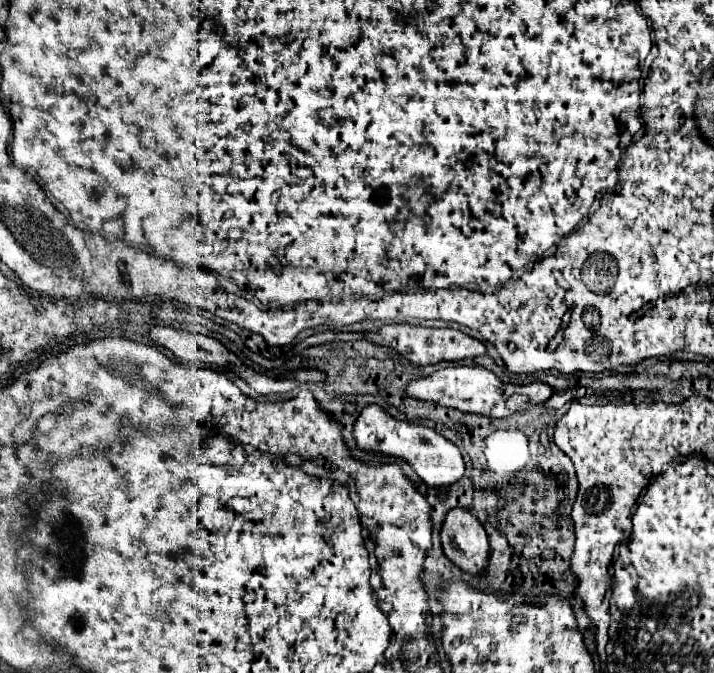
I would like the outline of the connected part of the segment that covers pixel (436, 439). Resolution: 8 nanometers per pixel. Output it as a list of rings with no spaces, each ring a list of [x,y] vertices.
[[[369,404],[361,410],[355,422],[355,440],[363,450],[375,450],[405,458],[413,466],[413,470],[421,476],[421,480],[429,486],[451,486],[465,474],[463,456],[451,440],[447,440],[445,436],[437,434],[427,426],[397,420],[391,414],[387,414],[385,408],[381,408],[379,404]]]

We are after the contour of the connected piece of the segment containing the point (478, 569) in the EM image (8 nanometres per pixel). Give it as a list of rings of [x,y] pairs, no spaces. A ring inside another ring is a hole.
[[[451,510],[441,528],[445,556],[463,572],[483,576],[489,566],[489,538],[481,522],[467,510]]]

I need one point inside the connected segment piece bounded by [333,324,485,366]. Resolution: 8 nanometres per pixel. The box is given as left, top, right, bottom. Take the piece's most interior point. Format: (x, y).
(422, 346)

